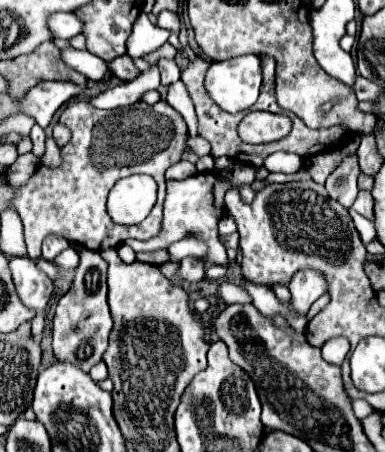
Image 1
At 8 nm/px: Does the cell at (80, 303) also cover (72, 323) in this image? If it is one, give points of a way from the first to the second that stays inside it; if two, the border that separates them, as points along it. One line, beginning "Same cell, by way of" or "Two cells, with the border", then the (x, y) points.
Same cell, by way of (77, 314)

